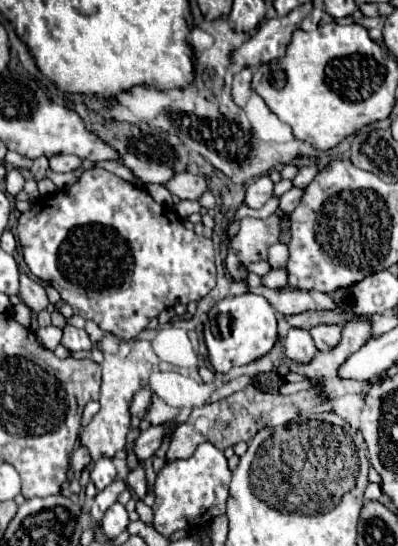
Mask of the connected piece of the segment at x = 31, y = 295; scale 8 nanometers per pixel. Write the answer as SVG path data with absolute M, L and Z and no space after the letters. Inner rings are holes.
M21 275L21 289L19 289L19 297L25 305L29 305L29 309L33 313L41 313L47 309L49 305L49 299L47 299L47 293L45 293L45 287L29 277L29 275Z

